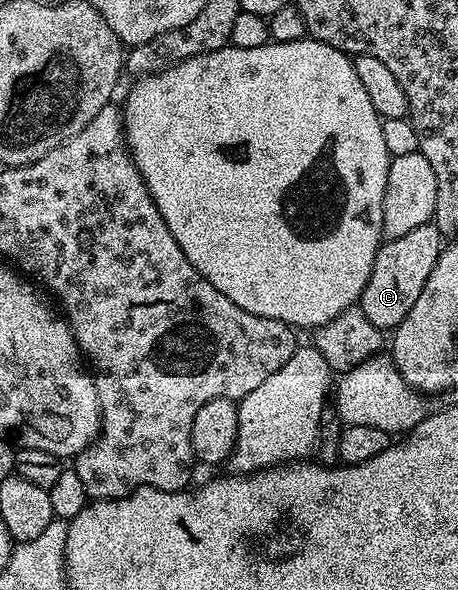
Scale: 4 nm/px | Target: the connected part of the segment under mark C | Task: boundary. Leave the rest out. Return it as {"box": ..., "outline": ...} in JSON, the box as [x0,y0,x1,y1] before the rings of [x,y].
{"box":[357,223,441,331],"outline":[[[433,223],[416,227],[409,231],[409,235],[384,240],[380,244],[371,274],[357,302],[365,319],[379,330],[394,331],[401,319],[405,319],[405,315],[413,311],[417,295],[425,291],[425,279],[429,279],[429,271],[433,271],[437,263],[440,248],[441,234]]]}

